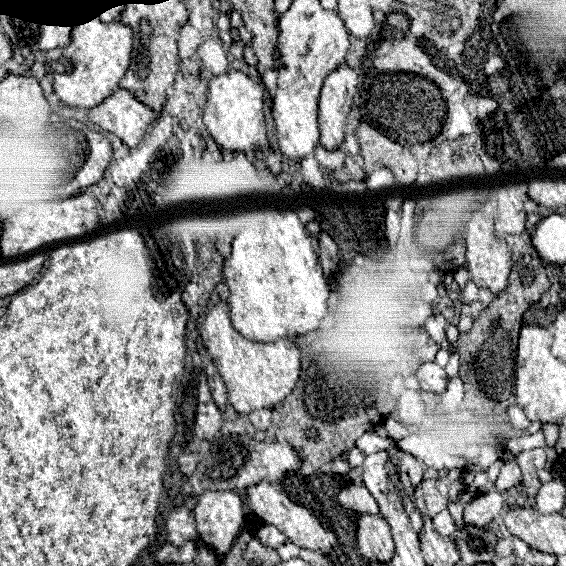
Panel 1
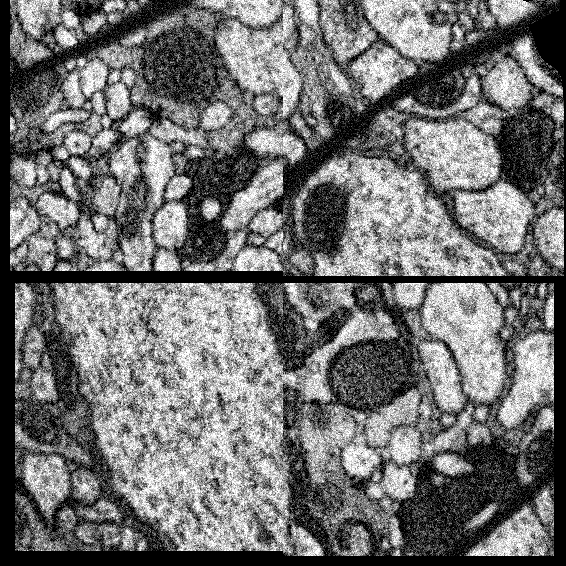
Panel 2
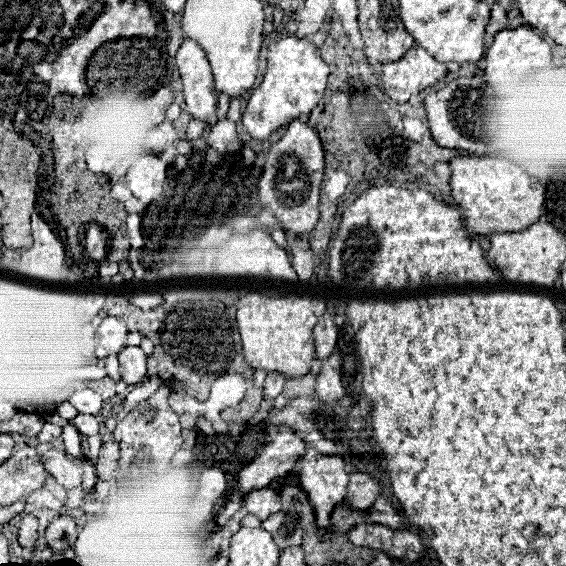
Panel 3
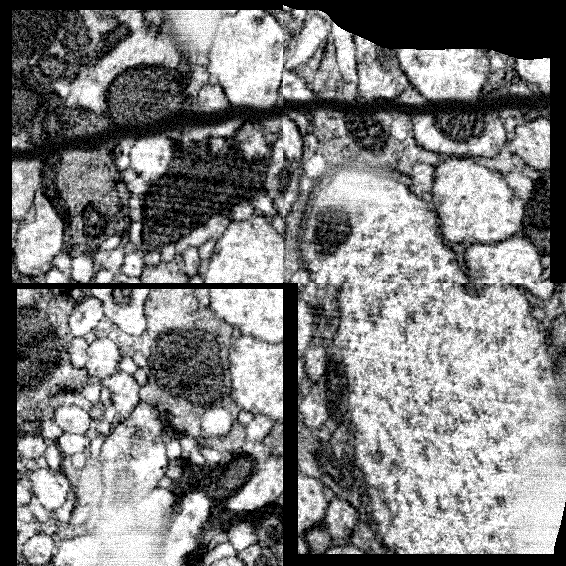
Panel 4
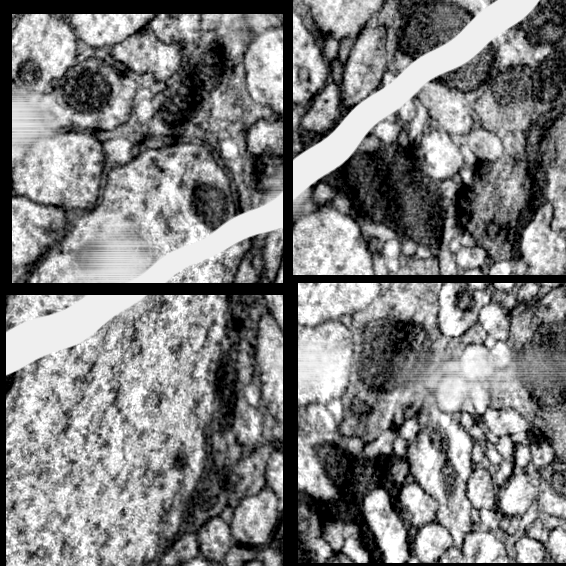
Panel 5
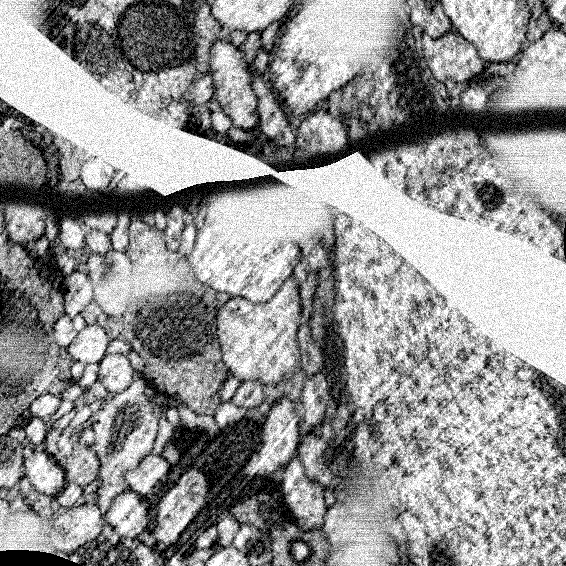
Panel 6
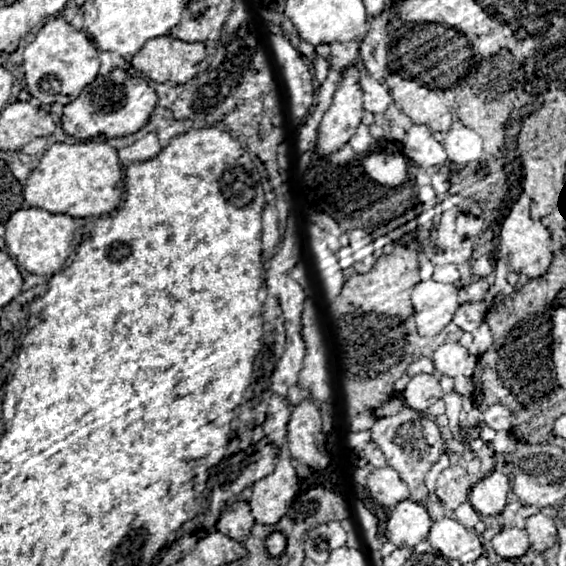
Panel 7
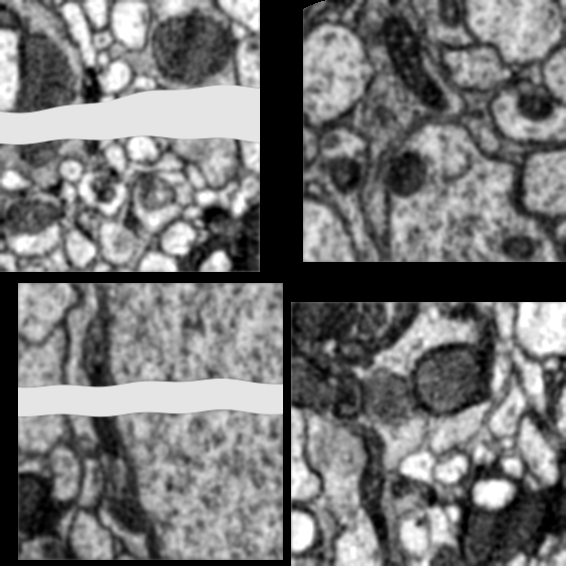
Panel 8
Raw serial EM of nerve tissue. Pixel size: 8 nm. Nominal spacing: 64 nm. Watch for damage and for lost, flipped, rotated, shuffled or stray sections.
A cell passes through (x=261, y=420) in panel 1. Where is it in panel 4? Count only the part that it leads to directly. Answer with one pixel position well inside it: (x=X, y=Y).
(x=257, y=429)

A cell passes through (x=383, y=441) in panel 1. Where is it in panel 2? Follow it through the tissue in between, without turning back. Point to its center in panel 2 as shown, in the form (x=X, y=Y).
(x=162, y=129)

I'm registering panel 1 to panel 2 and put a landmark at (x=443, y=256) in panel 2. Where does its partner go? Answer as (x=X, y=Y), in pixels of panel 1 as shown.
(x=59, y=300)

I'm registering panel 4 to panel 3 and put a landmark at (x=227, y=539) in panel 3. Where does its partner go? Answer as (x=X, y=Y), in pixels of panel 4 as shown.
(x=205, y=563)

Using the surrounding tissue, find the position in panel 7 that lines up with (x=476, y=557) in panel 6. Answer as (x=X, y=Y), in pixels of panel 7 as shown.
(x=89, y=554)

